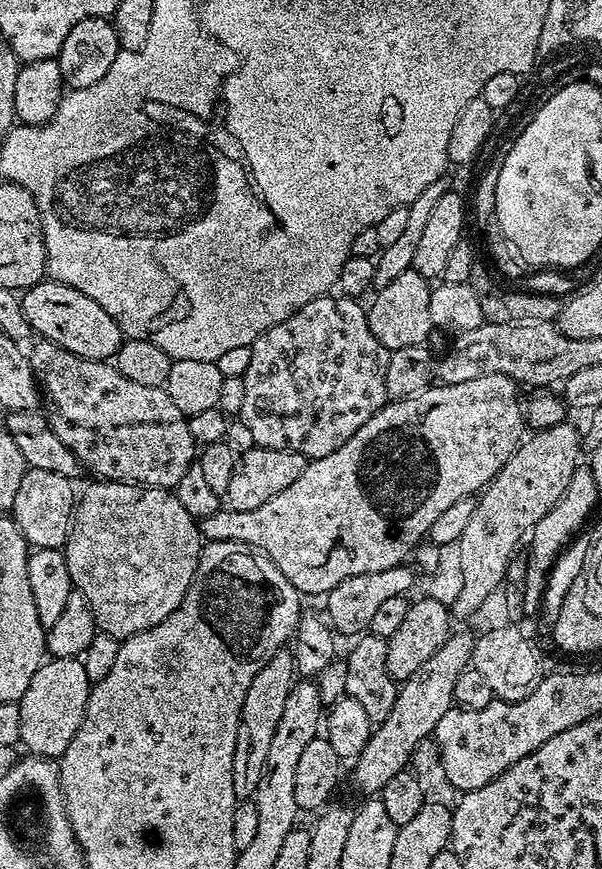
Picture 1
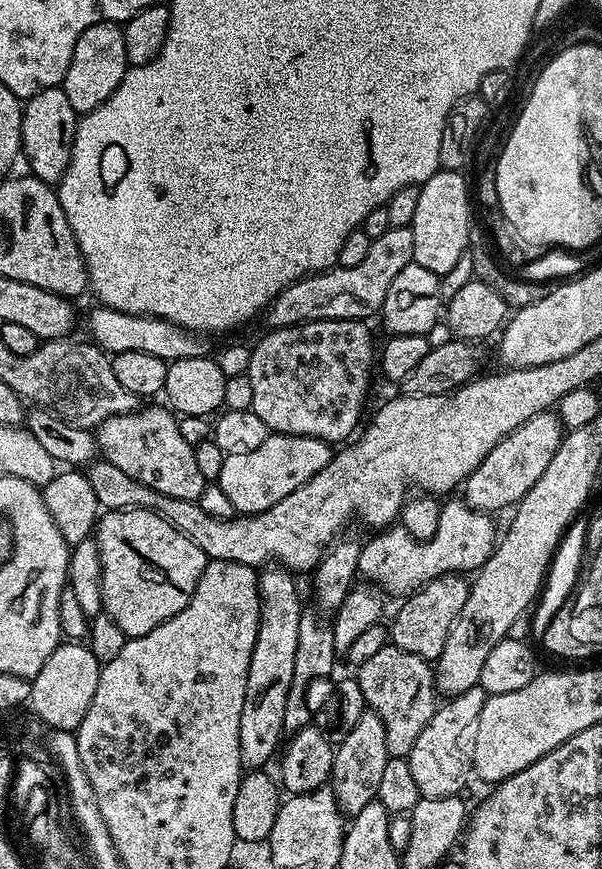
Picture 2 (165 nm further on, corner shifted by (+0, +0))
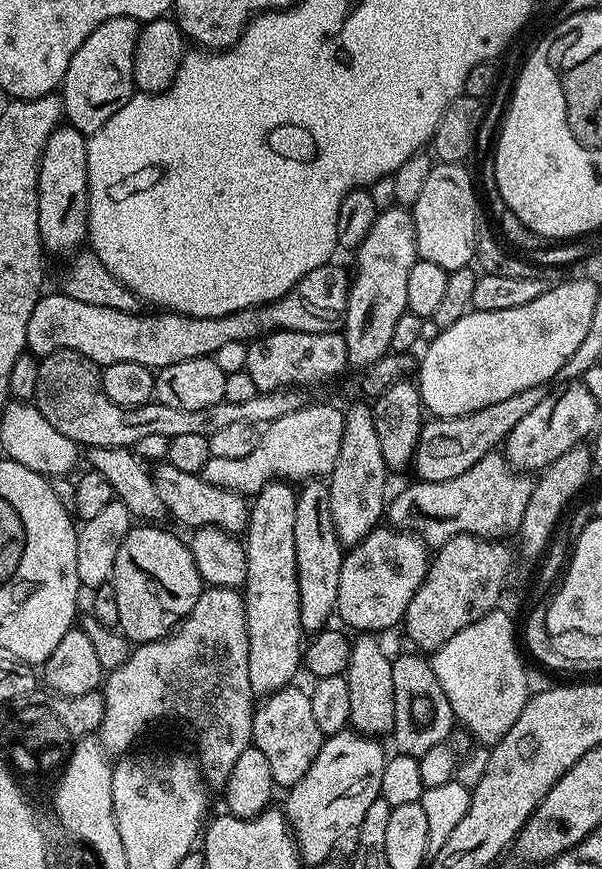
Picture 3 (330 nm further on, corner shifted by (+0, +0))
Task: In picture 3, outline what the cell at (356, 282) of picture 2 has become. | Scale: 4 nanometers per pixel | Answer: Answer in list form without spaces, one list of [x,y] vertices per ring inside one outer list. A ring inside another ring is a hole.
[[[329,262],[318,266],[318,270],[310,270],[296,283],[290,291],[282,294],[282,298],[271,300],[268,304],[259,304],[257,308],[247,308],[231,312],[218,318],[198,318],[197,316],[181,316],[178,312],[157,311],[157,316],[144,316],[140,312],[123,312],[109,310],[107,306],[89,306],[86,302],[78,302],[78,298],[65,296],[59,290],[41,295],[34,306],[34,314],[30,314],[30,326],[26,326],[27,351],[37,358],[54,354],[59,348],[74,350],[82,354],[93,364],[103,366],[114,362],[138,362],[142,366],[159,370],[166,366],[174,366],[174,362],[186,362],[186,358],[215,357],[216,351],[229,342],[251,342],[268,335],[269,332],[340,332],[346,318],[346,302],[348,301],[348,285],[350,276],[347,271]]]

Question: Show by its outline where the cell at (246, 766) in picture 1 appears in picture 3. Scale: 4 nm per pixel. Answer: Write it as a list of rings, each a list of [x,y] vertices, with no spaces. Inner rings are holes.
[[[274,480],[264,487],[261,492],[256,493],[246,512],[246,529],[248,533],[242,536],[242,543],[246,550],[246,582],[242,589],[244,598],[244,609],[246,610],[246,622],[248,623],[248,641],[250,650],[248,651],[248,669],[250,670],[250,686],[257,697],[263,698],[271,696],[272,693],[289,687],[292,680],[302,668],[302,629],[300,627],[300,595],[298,594],[298,578],[296,577],[296,555],[294,554],[294,510],[296,509],[297,489],[291,483],[283,480]]]

